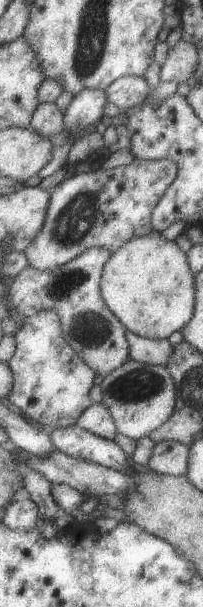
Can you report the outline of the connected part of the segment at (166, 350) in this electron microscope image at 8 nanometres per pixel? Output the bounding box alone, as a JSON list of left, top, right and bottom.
[128,332,175,366]

